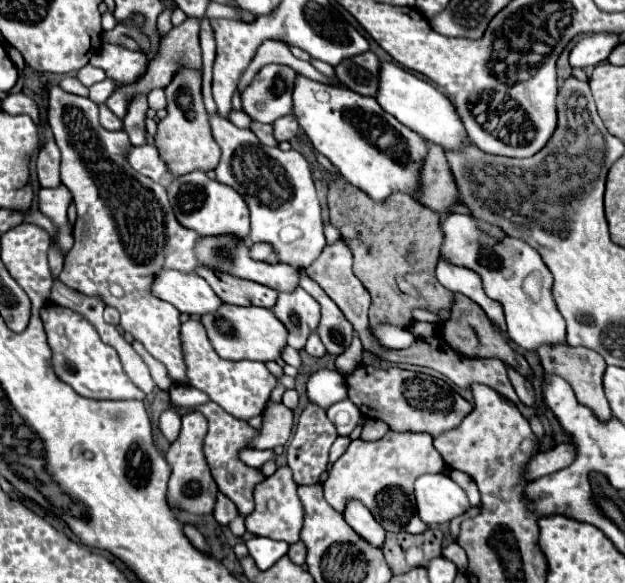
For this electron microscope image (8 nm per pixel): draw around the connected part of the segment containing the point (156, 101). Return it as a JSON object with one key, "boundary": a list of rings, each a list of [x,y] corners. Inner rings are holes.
{"boundary":[[[153,90],[147,98],[149,98],[149,106],[153,110],[163,110],[167,106],[167,98],[165,98],[165,92],[163,90]]]}

